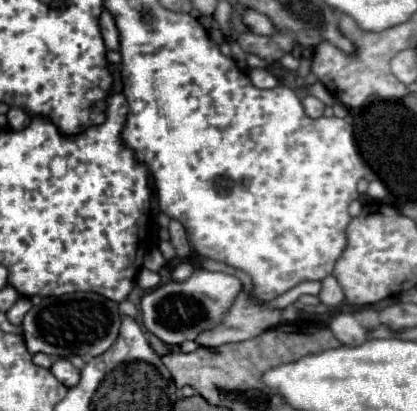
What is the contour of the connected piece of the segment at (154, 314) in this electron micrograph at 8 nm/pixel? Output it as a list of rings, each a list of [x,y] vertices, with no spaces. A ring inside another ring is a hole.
[[[206,269],[194,271],[192,277],[186,281],[162,283],[142,297],[140,307],[144,327],[168,345],[196,341],[200,333],[214,329],[222,321],[222,317],[230,311],[240,289],[242,289],[240,279],[226,273],[212,273]]]

